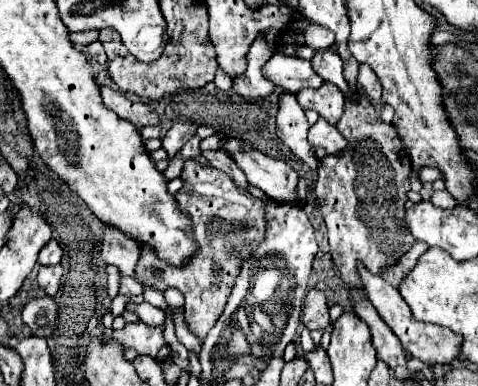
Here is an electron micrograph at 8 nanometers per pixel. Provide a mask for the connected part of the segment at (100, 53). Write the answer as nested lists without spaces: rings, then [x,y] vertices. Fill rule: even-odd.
[[[99,41],[87,45],[85,51],[87,51],[87,57],[91,59],[91,63],[95,63],[95,65],[105,65],[107,57],[105,57],[105,51],[103,51],[103,47],[101,47]]]

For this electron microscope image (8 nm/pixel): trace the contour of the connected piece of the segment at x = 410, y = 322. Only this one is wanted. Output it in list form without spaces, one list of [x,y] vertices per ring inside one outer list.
[[[357,263],[357,269],[359,269],[359,277],[361,277],[363,285],[365,285],[365,291],[367,291],[369,301],[373,303],[373,307],[377,309],[377,313],[383,317],[383,321],[391,327],[391,331],[399,337],[399,341],[401,341],[401,345],[403,345],[403,349],[407,353],[411,353],[413,357],[421,359],[427,365],[449,363],[455,357],[459,357],[459,349],[461,349],[461,337],[459,335],[455,335],[447,327],[417,321],[413,317],[409,305],[405,303],[405,299],[401,297],[401,293],[395,287],[391,287],[389,283],[385,283],[379,275],[373,275],[367,267],[361,267],[361,263]]]

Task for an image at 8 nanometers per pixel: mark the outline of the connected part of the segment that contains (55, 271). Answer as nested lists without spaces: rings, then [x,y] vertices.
[[[57,263],[55,267],[39,267],[39,287],[47,293],[47,295],[55,295],[59,291],[59,283],[61,283],[61,275],[63,275],[63,267]]]

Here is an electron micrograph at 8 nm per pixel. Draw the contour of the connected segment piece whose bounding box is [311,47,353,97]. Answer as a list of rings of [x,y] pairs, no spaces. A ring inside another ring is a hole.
[[[329,47],[319,49],[319,51],[315,51],[311,63],[313,63],[313,69],[317,71],[317,75],[321,75],[325,81],[337,85],[343,91],[345,97],[353,95],[353,91],[349,89],[349,85],[347,85],[347,81],[343,77],[343,61],[341,61],[339,53],[335,53]]]

